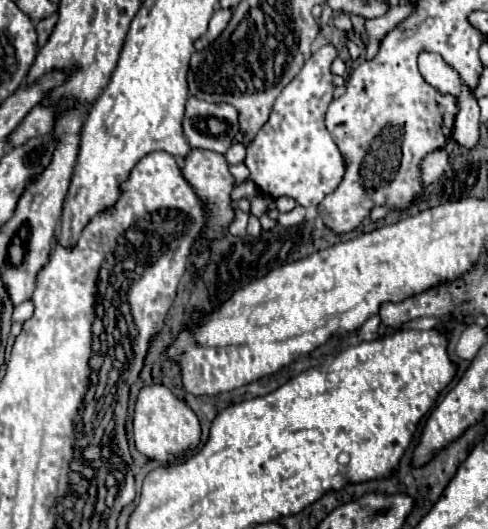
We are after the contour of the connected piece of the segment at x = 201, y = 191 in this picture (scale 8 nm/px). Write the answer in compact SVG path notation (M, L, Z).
M192 149L192 151L184 157L182 175L184 175L184 179L190 183L190 187L192 187L194 193L198 195L198 199L204 203L204 209L206 209L204 235L206 235L210 241L222 237L224 231L228 229L228 225L234 221L234 205L232 205L230 193L232 193L232 189L234 189L234 185L236 185L232 173L228 171L226 157L224 157L222 153L214 153L214 151L206 151L206 149Z

